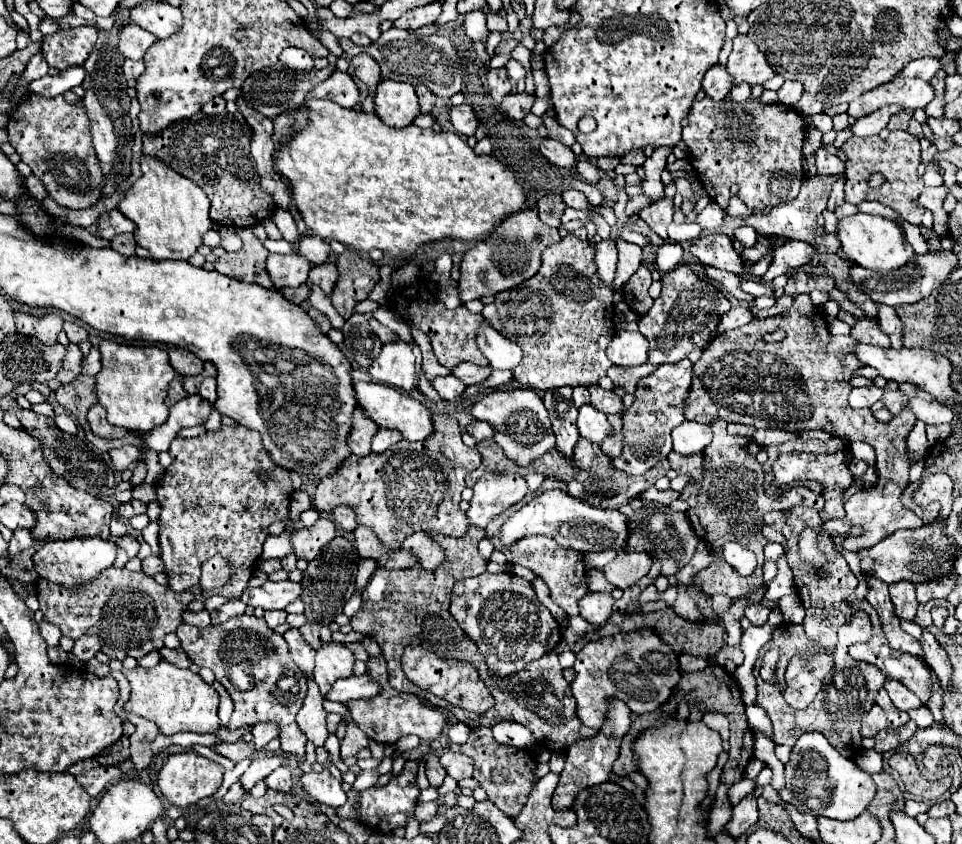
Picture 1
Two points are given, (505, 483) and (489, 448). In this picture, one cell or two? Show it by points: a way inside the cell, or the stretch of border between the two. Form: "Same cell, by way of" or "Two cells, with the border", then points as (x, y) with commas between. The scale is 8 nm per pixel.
Two cells, with the border (473, 489), (473, 486), (475, 486), (475, 484), (477, 484), (477, 482), (487, 472), (500, 473)

